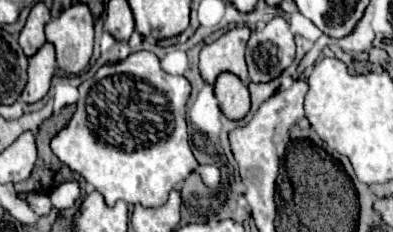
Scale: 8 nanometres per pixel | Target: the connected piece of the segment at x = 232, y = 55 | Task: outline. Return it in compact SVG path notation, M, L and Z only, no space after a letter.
M246 26L232 28L216 42L208 44L200 52L200 76L206 84L214 86L216 78L222 72L232 72L240 80L248 78L246 62L244 62L244 48L250 38L250 30Z

